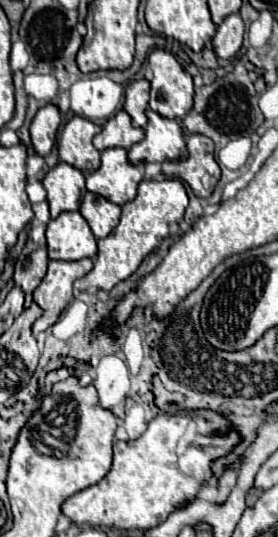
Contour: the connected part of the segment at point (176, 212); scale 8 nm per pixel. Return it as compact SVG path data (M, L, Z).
M166 178L162 182L156 180L142 180L138 186L138 194L132 202L122 206L120 224L102 240L98 240L98 254L94 260L94 268L74 282L74 288L84 292L92 286L100 290L112 290L118 282L126 280L140 262L168 236L168 226L180 222L184 210L188 206L188 194L180 180Z

